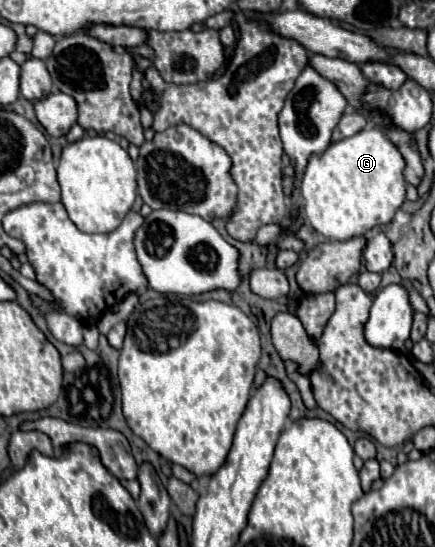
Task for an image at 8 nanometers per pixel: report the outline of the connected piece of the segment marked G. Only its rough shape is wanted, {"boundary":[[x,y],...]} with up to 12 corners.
{"boundary":[[376,126],[314,154],[308,224],[338,242],[388,224],[406,160]]}

